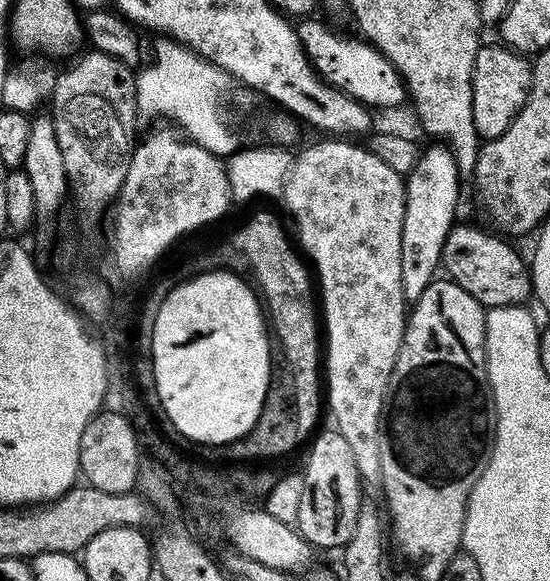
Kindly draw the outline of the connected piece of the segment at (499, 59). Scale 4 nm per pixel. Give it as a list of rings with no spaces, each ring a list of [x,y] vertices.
[[[485,44],[479,48],[473,71],[473,125],[479,138],[495,139],[502,136],[516,113],[526,103],[530,92],[532,63],[523,54],[504,45]]]

